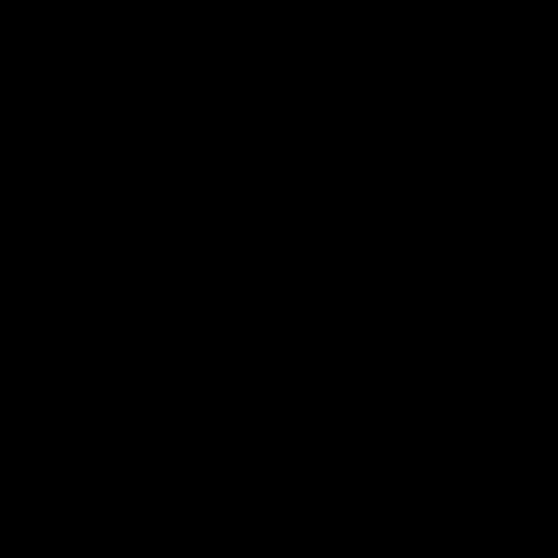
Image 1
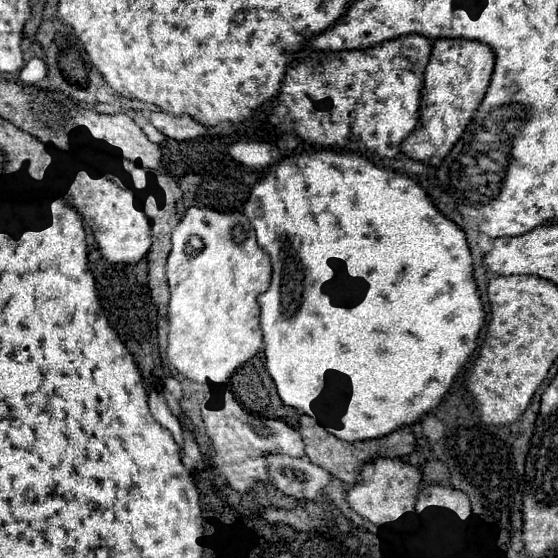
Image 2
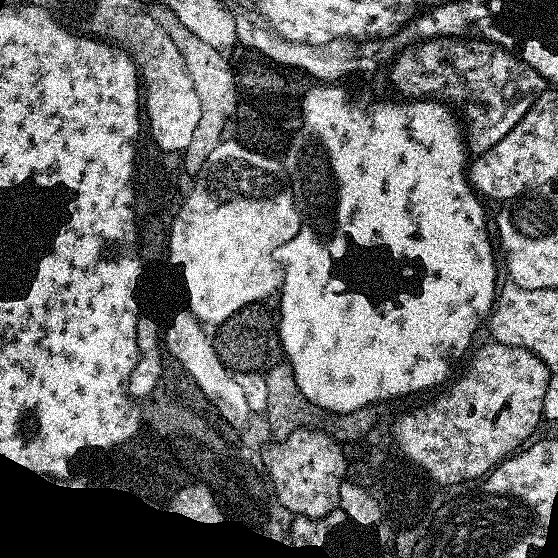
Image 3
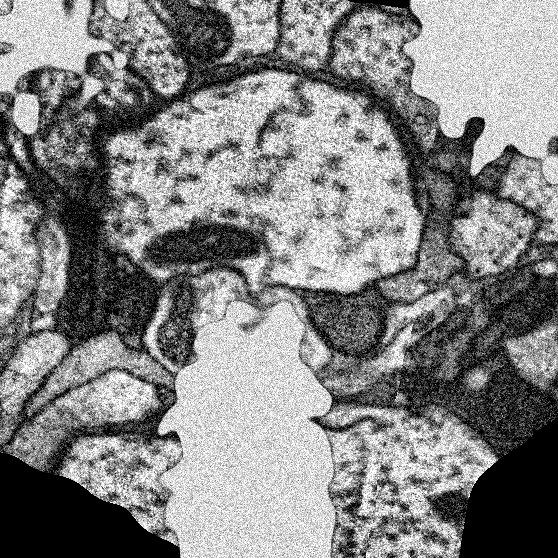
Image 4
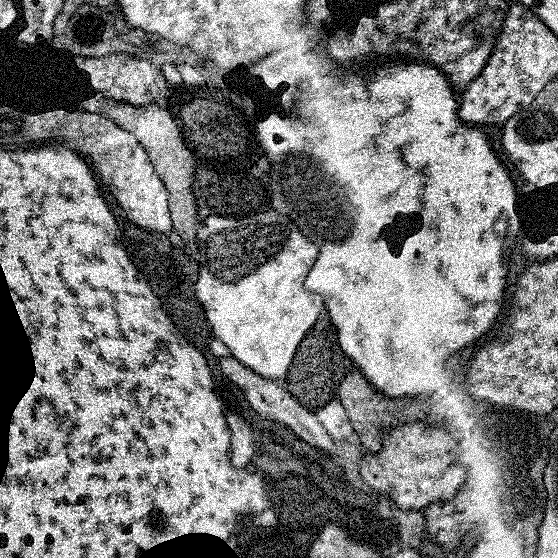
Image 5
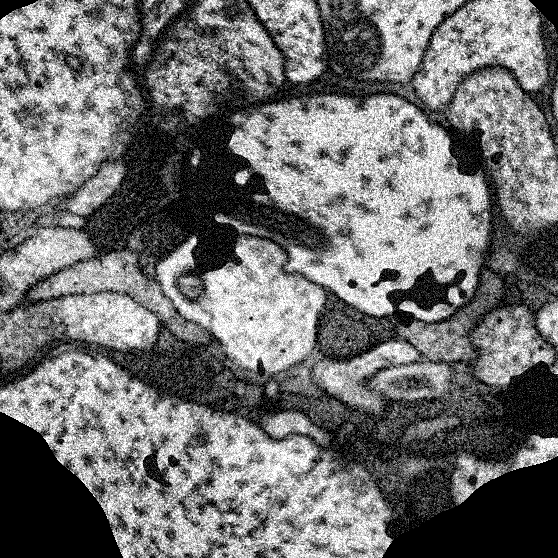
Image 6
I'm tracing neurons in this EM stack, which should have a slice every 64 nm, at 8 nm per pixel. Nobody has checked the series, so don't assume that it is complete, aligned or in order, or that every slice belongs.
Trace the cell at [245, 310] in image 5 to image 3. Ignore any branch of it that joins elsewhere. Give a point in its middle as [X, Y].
[240, 207]

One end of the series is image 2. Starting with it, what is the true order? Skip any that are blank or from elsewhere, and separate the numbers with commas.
2, 6, 4, 3, 5

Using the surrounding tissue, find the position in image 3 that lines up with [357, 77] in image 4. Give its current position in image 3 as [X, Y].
[485, 364]

